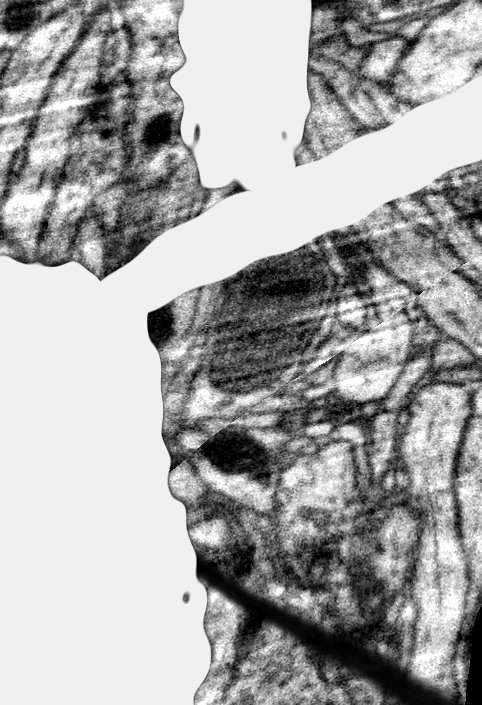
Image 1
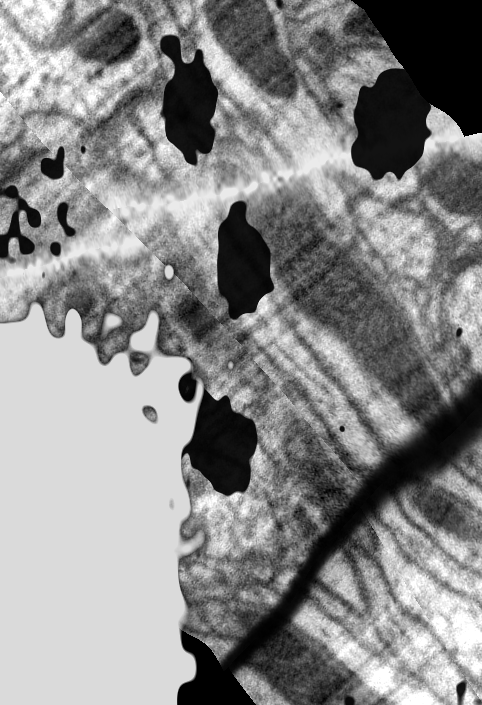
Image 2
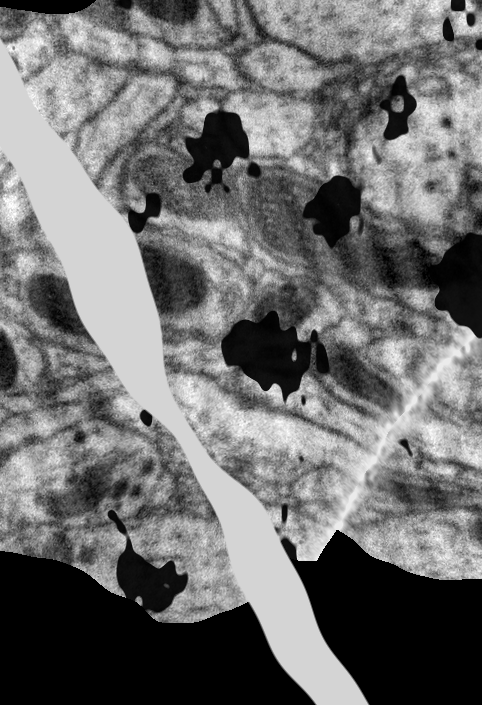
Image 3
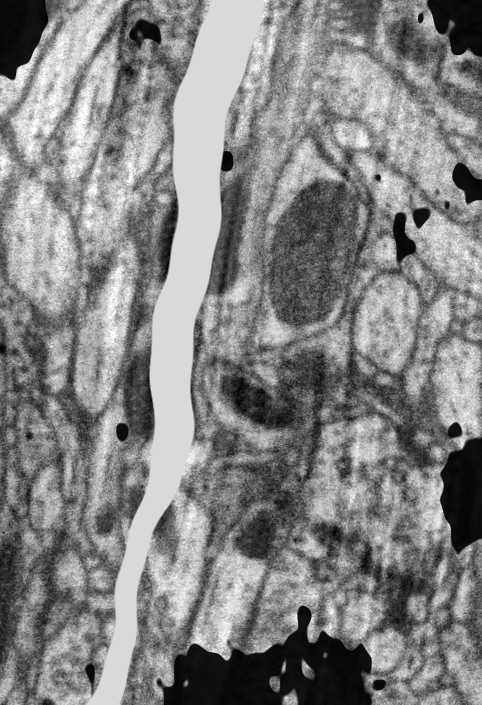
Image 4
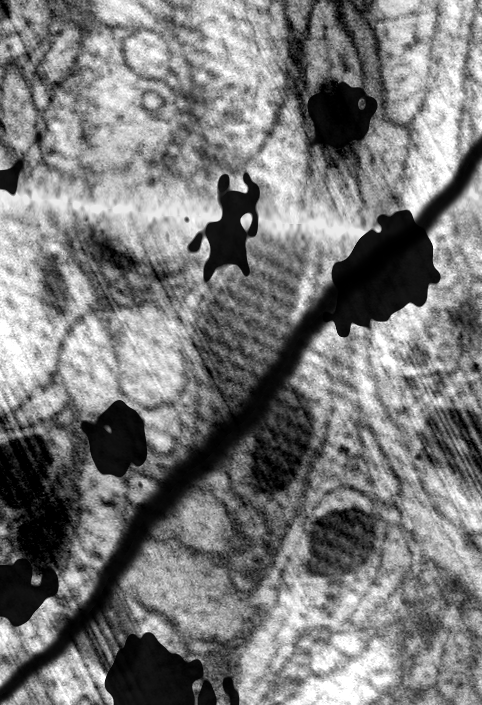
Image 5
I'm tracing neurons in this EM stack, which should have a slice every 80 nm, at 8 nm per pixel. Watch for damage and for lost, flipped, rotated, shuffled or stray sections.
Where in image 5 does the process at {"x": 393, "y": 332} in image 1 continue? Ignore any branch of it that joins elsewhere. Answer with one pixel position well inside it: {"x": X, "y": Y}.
{"x": 146, "y": 340}

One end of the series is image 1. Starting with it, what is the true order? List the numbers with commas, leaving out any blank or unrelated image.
1, 4, 3, 5, 2

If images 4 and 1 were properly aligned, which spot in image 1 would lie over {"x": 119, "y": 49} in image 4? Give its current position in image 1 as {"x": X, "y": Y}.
{"x": 93, "y": 66}

